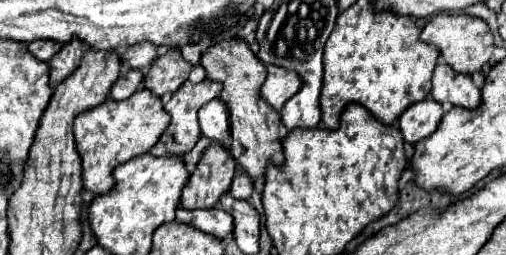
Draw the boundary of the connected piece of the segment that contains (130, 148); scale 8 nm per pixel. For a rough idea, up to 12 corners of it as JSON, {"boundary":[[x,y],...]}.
{"boundary":[[126,69],[110,99],[78,115],[84,189],[114,187],[114,167],[158,143],[160,97]]}

